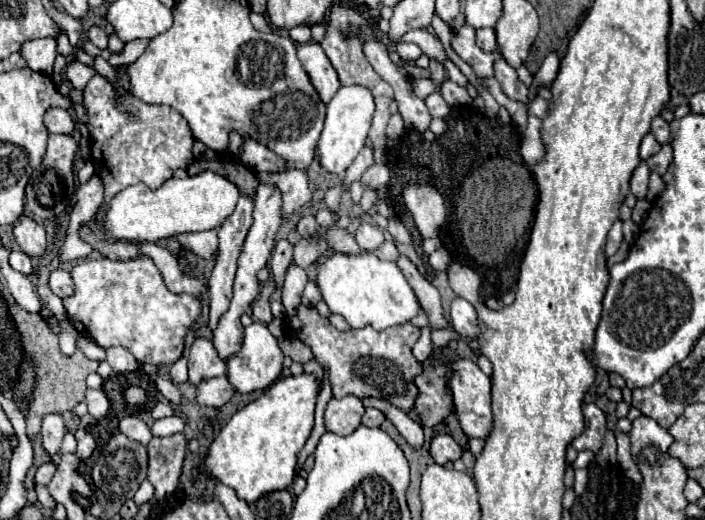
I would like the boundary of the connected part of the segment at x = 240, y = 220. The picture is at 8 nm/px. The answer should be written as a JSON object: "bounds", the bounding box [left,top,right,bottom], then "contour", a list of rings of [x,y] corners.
{"bounds":[208,196,254,330],"contour":[[[240,196],[234,212],[218,228],[218,254],[216,254],[216,264],[212,268],[212,274],[208,278],[208,294],[210,294],[208,328],[212,328],[212,330],[216,328],[220,316],[228,310],[228,300],[232,298],[232,282],[234,282],[234,274],[236,274],[238,256],[240,256],[244,238],[246,238],[246,234],[250,230],[250,224],[252,224],[252,204],[254,204],[254,200],[248,200],[248,196]]]}

